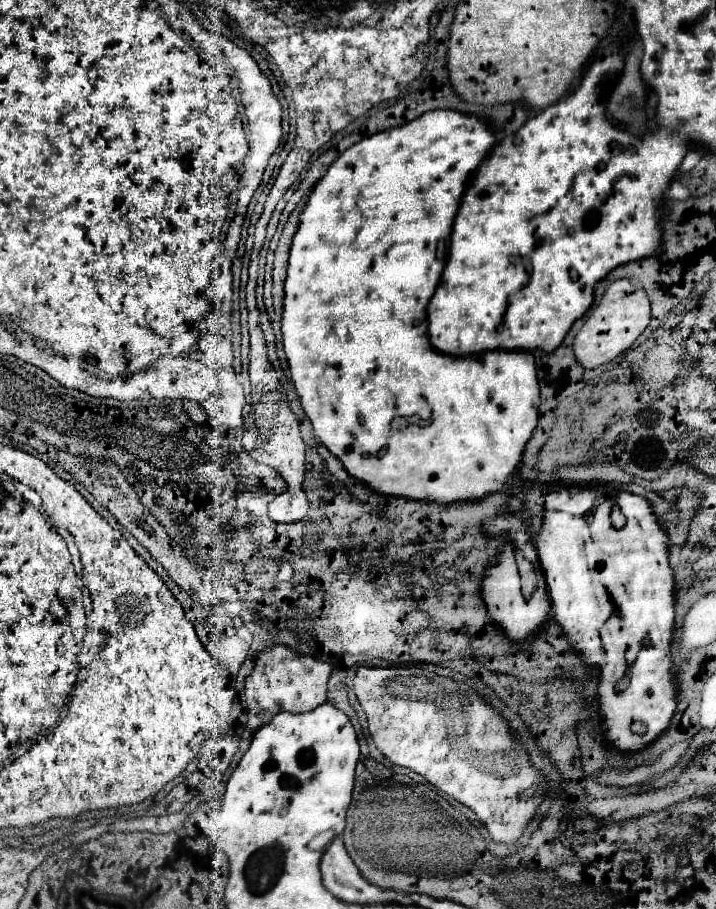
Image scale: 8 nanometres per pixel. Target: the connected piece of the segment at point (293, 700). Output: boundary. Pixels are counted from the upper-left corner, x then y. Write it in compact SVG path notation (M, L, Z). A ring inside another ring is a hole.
M274 646L268 652L256 656L252 674L246 678L246 702L250 714L260 714L262 724L268 722L280 710L288 712L308 712L326 702L326 682L332 672L332 664L322 662L312 656L300 656L286 646Z

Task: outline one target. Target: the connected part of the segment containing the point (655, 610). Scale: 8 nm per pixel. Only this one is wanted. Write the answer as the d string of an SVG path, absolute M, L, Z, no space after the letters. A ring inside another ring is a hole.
M546 490L544 524L542 524L542 530L538 534L536 552L538 552L538 558L542 560L540 566L542 566L542 572L546 576L546 584L548 584L550 598L552 598L552 618L562 626L566 636L572 640L572 646L582 654L584 662L590 664L590 666L598 666L600 668L600 680L602 680L600 686L598 686L598 692L600 692L600 714L602 714L600 730L606 734L606 738L618 750L628 752L628 750L644 748L646 744L656 740L670 726L670 718L672 718L674 708L676 708L676 686L672 682L674 666L672 666L672 660L670 660L670 636L672 636L672 630L674 630L674 576L672 576L672 570L668 566L668 536L662 530L662 526L658 524L656 516L652 514L652 506L644 498L628 494L628 492L622 492L622 494L614 496L614 498L610 498L610 496L604 496L602 490L582 490L578 494L570 494L568 490L556 490L556 492L554 490L552 492ZM612 504L618 504L622 514L626 516L626 524L620 530L616 530L612 526L612 522L610 522ZM634 722L644 722L646 724L646 734L642 734L642 736L634 734L630 730L630 726Z

